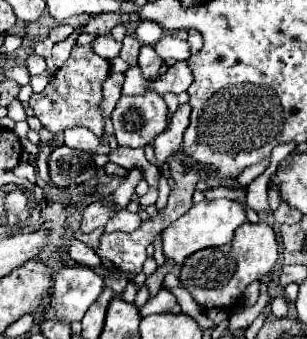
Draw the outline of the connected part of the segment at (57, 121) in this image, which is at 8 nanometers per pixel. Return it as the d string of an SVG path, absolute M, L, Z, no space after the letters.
M76 44L70 58L62 64L62 68L54 72L54 80L40 94L32 94L28 104L34 110L34 116L52 134L64 132L74 126L84 126L96 136L104 136L104 118L98 104L102 100L102 84L108 74L110 62L106 58L98 56L90 44Z

